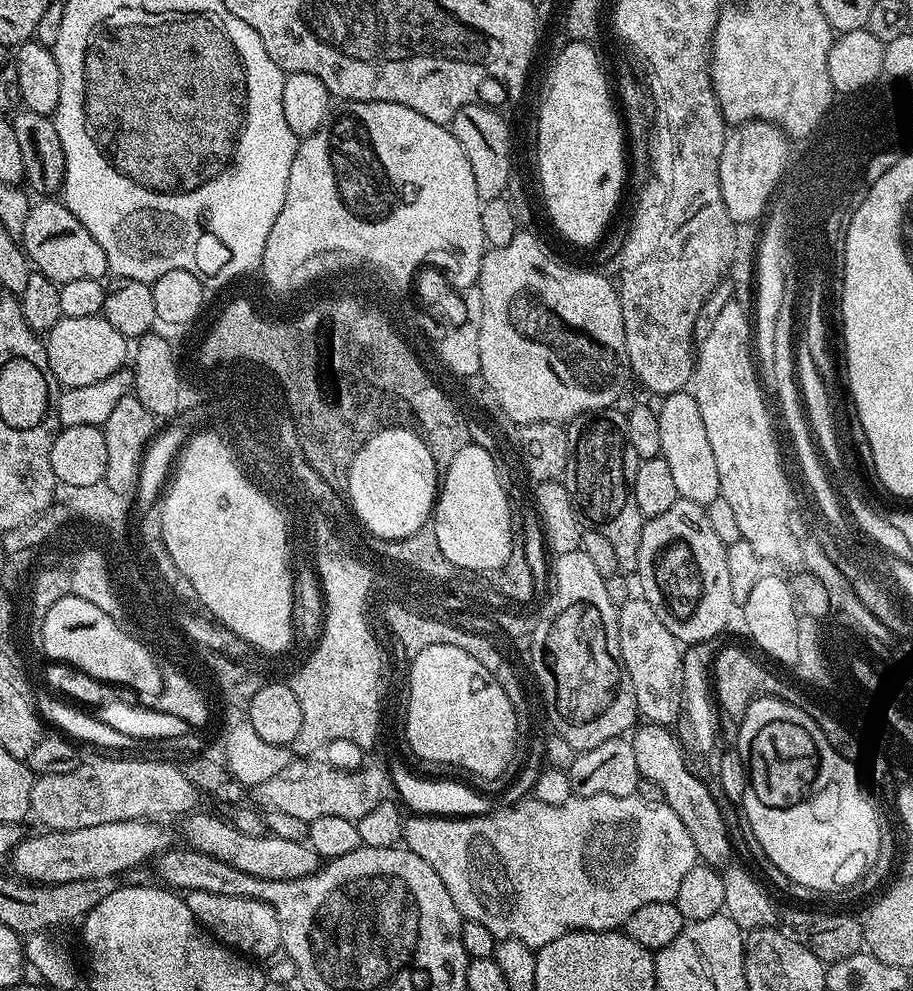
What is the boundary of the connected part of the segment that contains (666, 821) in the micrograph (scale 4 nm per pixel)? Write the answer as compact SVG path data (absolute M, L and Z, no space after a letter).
M637 795L573 796L572 799L562 802L562 806L546 806L546 802L525 798L513 807L505 807L499 811L492 810L488 815L463 818L412 814L405 819L402 837L403 847L418 854L418 858L426 858L426 862L434 866L446 890L450 890L450 898L454 898L454 906L458 906L460 915L465 920L482 922L482 926L486 926L486 930L490 930L490 934L494 934L497 941L521 940L523 944L535 950L546 946L546 942L554 942L554 938L562 938L562 934L567 932L611 932L619 929L630 918L630 914L634 914L634 910L639 910L650 902L675 901L678 886L682 886L682 878L686 878L686 874L690 874L690 870L698 862L694 842L686 826L682 826L678 814L674 814L674 810L670 810L668 804L647 804Z

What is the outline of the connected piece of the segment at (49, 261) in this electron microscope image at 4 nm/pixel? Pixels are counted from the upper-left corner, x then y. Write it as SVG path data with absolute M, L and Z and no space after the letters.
M40 198L37 201L28 209L22 237L22 247L31 267L58 285L78 278L103 281L109 275L108 263L102 246L94 242L94 234L90 234L59 199Z

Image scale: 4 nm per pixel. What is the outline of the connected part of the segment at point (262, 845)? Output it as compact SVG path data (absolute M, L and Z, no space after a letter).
M193 811L183 817L180 832L184 835L183 843L187 847L198 850L202 854L210 854L222 862L230 862L230 866L238 866L246 874L254 874L254 878L267 880L289 880L314 874L322 866L320 855L304 842L290 842L290 838L278 838L265 834L258 838L250 838L250 834L242 834L227 819L219 820L208 812Z

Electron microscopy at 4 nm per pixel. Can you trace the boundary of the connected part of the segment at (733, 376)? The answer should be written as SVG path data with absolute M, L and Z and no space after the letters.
M733 302L726 306L726 310L722 310L722 314L718 314L718 322L714 322L714 326L710 329L710 334L706 334L706 338L699 341L700 353L696 356L696 388L694 387L694 395L698 402L698 410L702 414L702 422L706 426L706 435L710 438L710 447L714 450L714 462L718 462L718 482L720 483L720 496L726 498L726 502L730 502L730 506L734 509L734 515L738 521L738 530L740 531L741 540L750 542L750 546L754 546L754 550L758 550L761 560L771 562L777 560L780 564L792 564L800 556L800 544L796 541L796 532L791 528L792 524L792 500L794 501L794 488L788 485L788 476L784 473L782 457L780 455L780 440L776 432L772 429L772 416L768 413L768 404L764 401L764 392L760 389L762 385L761 377L758 375L757 365L754 363L754 332L750 327L750 312L743 308L739 302Z

